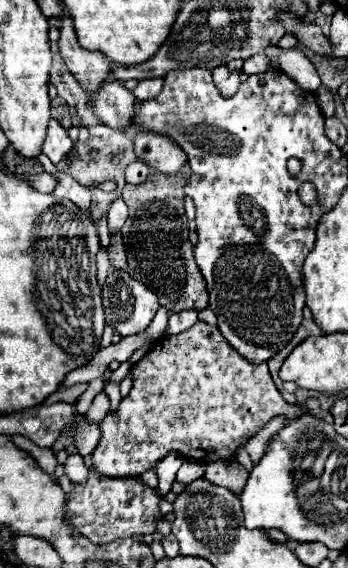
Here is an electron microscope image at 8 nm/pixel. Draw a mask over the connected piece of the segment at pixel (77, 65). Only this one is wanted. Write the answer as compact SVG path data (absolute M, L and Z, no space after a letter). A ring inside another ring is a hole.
M70 17L60 19L60 55L68 67L68 71L76 77L76 81L84 87L88 93L96 93L110 77L112 65L100 51L88 51L84 49L74 33L74 23Z

